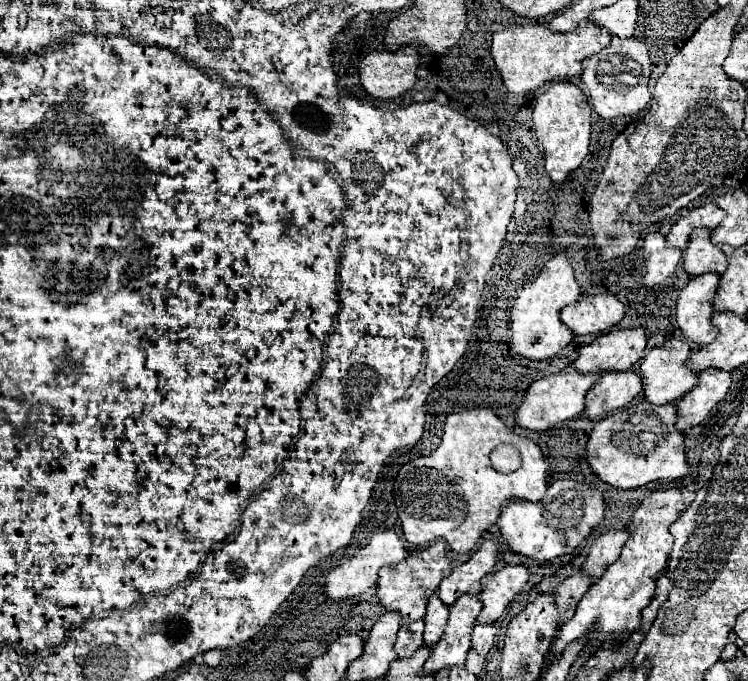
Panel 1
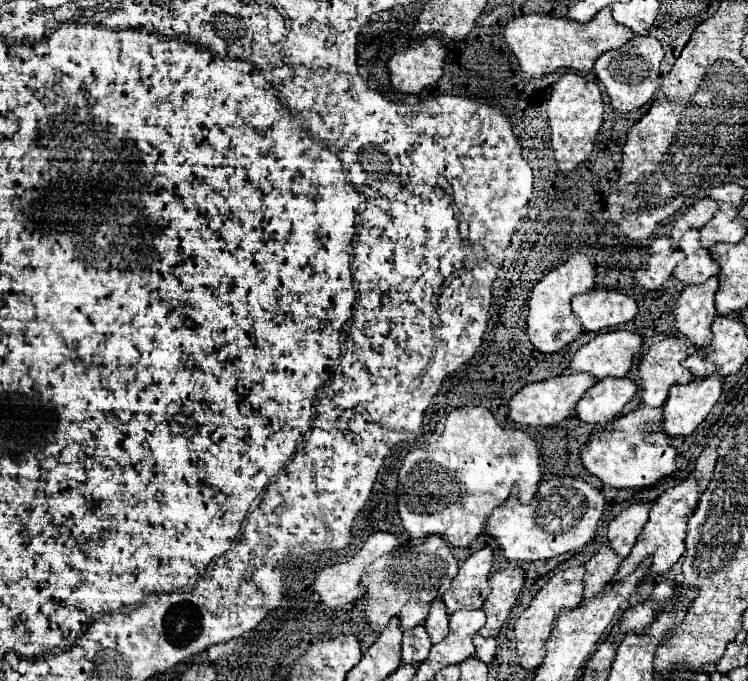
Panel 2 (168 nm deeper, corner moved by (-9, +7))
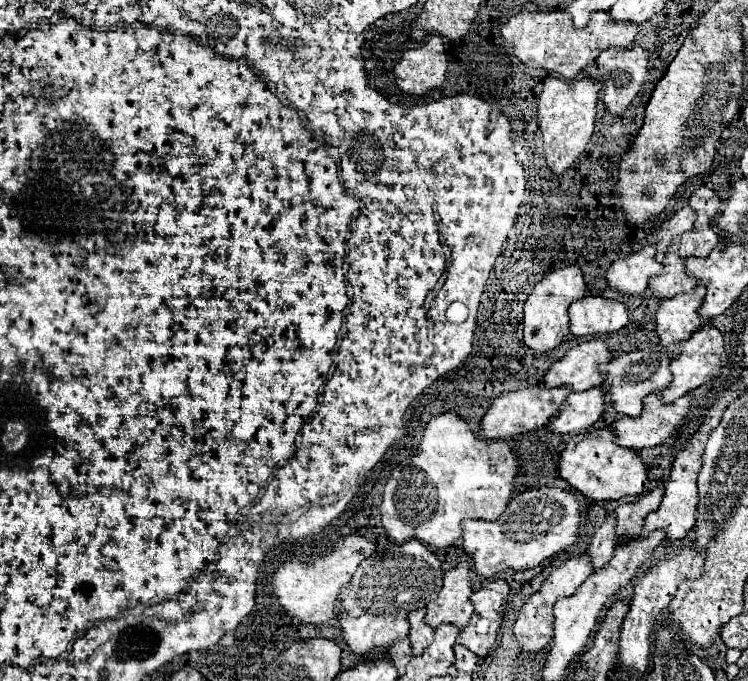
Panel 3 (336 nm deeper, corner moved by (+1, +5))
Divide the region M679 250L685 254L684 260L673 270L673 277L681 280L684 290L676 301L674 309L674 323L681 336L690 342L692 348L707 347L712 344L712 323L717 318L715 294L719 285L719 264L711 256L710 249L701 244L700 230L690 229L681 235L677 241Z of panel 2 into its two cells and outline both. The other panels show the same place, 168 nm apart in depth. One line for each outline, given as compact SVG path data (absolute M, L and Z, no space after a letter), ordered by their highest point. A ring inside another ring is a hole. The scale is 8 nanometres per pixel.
M700 230L685 231L677 245L685 258L674 268L673 277L681 280L685 286L702 284L720 273L719 264L711 256L710 249L701 244Z
M712 276L702 282L702 284L694 284L685 286L676 301L676 308L674 309L674 323L677 331L681 332L681 336L690 342L692 348L707 347L712 344L712 323L717 318L717 311L715 306L715 294L719 285L718 276Z

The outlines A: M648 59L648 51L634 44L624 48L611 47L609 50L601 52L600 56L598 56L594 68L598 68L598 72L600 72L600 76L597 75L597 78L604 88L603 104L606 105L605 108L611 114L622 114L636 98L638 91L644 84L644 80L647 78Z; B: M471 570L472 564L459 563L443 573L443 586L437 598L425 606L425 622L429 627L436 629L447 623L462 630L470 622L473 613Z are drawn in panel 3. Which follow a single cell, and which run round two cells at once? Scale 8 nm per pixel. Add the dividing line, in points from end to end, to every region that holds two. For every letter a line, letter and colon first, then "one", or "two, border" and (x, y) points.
A: one
B: one

